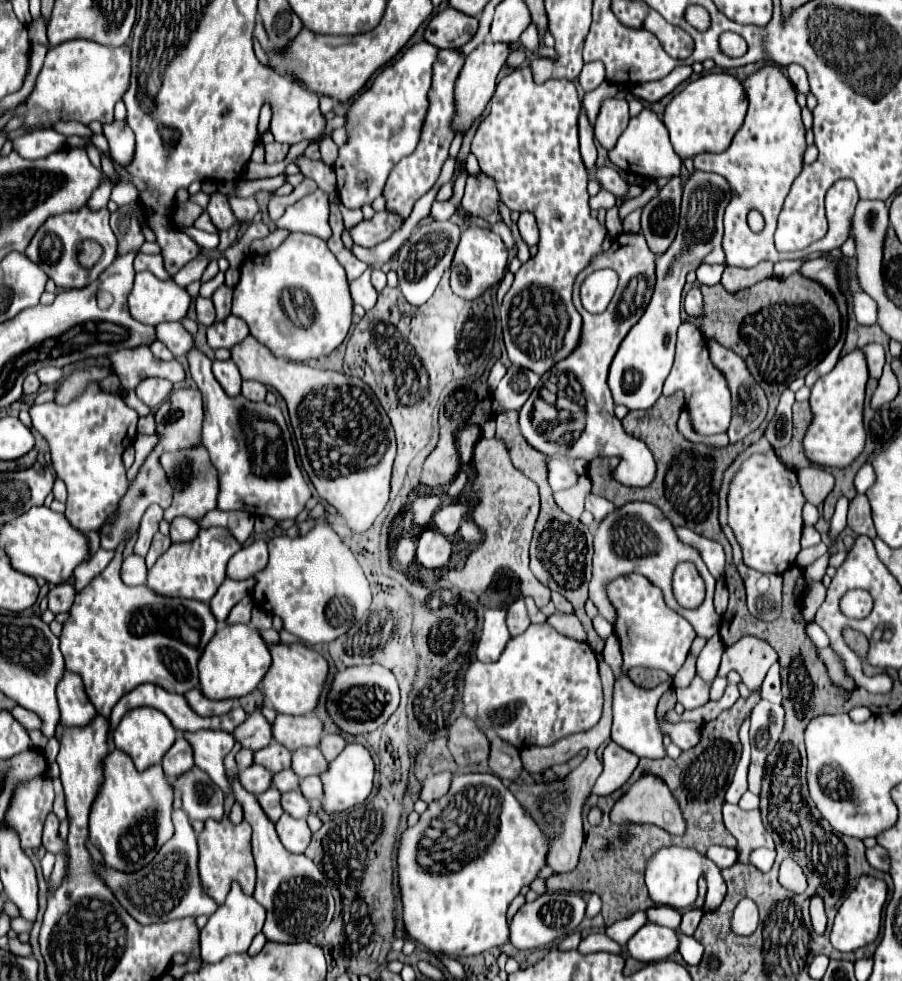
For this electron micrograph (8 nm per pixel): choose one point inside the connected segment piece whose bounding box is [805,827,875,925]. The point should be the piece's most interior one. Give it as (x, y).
(840, 860)

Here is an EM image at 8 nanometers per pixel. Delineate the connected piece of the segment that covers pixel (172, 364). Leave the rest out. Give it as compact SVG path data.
M145 345L115 351L109 359L125 391L135 389L147 377L163 377L171 383L181 383L185 379L185 369L179 361L161 361Z

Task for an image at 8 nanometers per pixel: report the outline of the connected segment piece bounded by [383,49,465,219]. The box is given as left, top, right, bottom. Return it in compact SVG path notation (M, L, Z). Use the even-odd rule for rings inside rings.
M445 49L437 53L437 61L433 63L433 85L429 89L429 109L425 115L425 125L421 129L421 141L417 145L417 149L401 159L383 189L383 197L385 197L385 209L391 213L397 213L399 217L407 219L415 201L419 197L423 197L437 181L441 165L445 163L445 159L449 157L449 145L455 137L455 131L451 127L451 121L455 117L455 81L459 77L459 71L463 69L465 63L465 55L459 49Z

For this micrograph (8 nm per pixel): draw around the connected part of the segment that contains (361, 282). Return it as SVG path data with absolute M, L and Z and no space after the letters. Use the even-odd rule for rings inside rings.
M369 267L361 277L357 277L355 281L349 283L353 303L361 305L361 307L367 309L367 311L369 311L369 309L375 305L375 301L377 301L377 291L375 291L375 287L371 285L369 275L371 275L371 267Z

